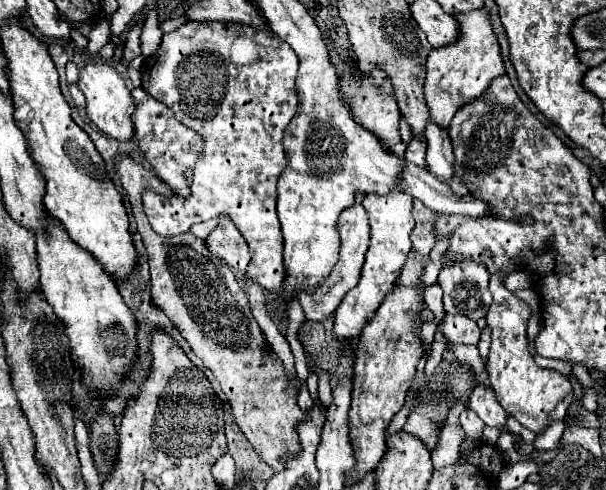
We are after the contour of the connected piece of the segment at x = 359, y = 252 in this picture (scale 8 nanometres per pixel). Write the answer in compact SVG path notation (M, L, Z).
M356 194L356 204L348 210L344 210L338 218L338 234L340 234L340 258L334 264L332 272L324 278L324 282L320 282L316 288L312 288L312 292L304 292L304 296L298 296L298 302L304 308L306 320L312 322L326 322L334 310L338 308L340 300L344 298L344 294L358 284L360 280L360 272L362 272L362 264L364 264L364 254L368 250L368 240L370 240L370 224L368 224L368 216L366 210L362 208L362 198L364 194Z

